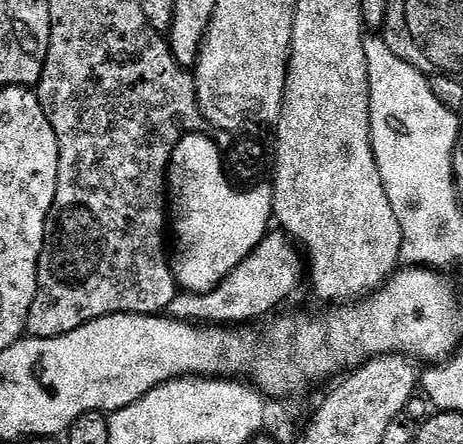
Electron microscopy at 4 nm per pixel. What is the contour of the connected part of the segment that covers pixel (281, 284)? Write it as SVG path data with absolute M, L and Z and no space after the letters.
M270 232L222 284L205 294L177 293L167 313L182 322L196 324L252 324L248 322L278 309L299 288L303 278L305 281L306 262L297 243L283 232Z

